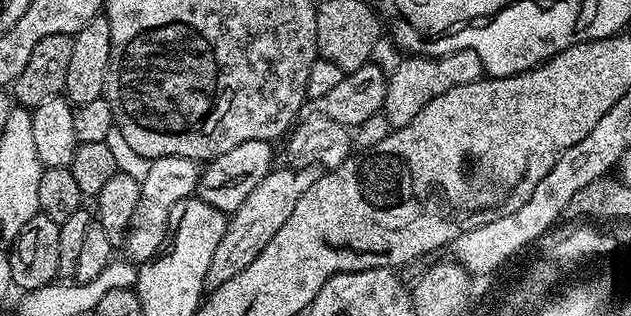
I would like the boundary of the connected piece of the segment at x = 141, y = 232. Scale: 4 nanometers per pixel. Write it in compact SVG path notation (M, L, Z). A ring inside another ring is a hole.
M166 156L165 158L151 159L150 172L146 172L146 180L140 184L138 206L134 213L132 213L132 218L129 222L131 228L126 234L126 239L128 238L126 248L129 252L127 252L127 255L132 257L135 263L139 264L141 262L147 262L167 241L170 208L172 208L178 200L189 197L197 191L200 184L200 172L201 167L191 158L183 158L182 156Z

